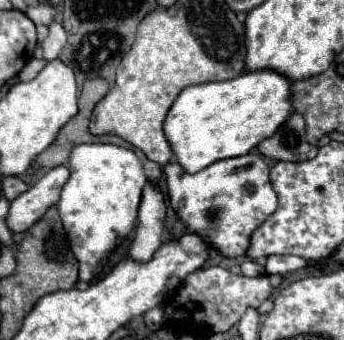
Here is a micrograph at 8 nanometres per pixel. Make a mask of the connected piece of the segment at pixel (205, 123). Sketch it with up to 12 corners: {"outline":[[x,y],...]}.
{"outline":[[265,68],[187,86],[163,130],[193,174],[249,154],[291,112]]}

